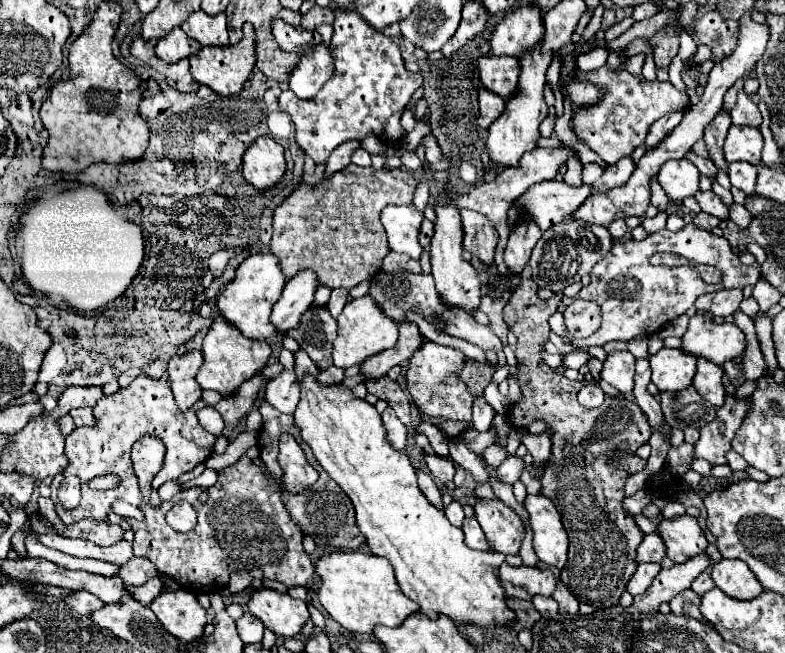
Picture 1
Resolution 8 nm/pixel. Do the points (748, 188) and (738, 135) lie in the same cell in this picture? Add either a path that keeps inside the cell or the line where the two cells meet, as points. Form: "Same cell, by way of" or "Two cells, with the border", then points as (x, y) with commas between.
Two cells, with the border (729, 164), (738, 163), (738, 161), (744, 161), (744, 163), (754, 164), (758, 166)

